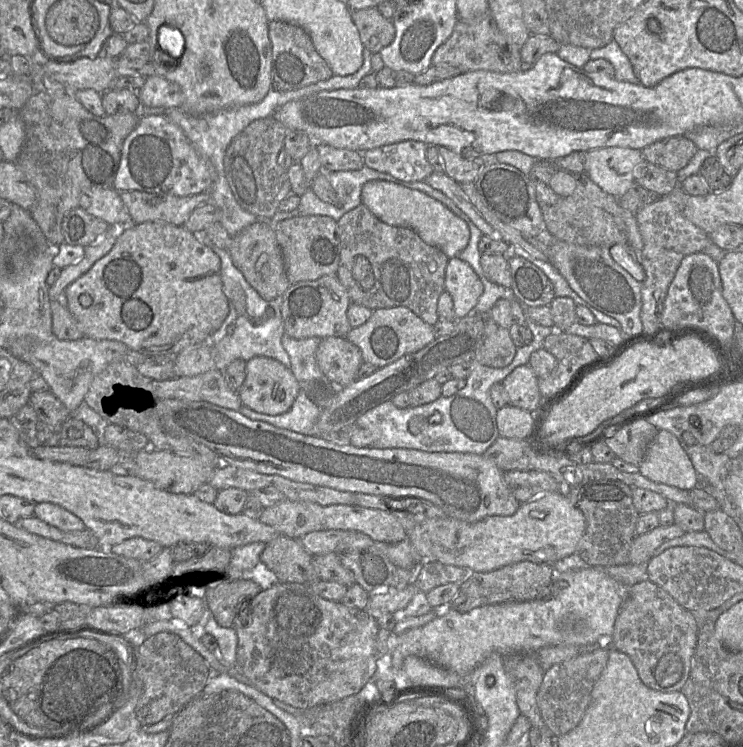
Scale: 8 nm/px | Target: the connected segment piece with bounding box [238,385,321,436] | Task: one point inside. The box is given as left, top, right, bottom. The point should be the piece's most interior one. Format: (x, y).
(302, 417)

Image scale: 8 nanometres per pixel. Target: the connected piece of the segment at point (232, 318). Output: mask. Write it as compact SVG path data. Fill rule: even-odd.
M194 233L201 238L201 241L209 246L221 260L221 279L223 283L223 292L229 300L229 314L207 341L213 345L213 357L216 368L224 370L227 365L236 359L242 359L245 362L256 356L265 356L273 358L283 365L290 368L290 357L282 345L282 336L285 334L281 304L282 298L275 298L267 301L247 282L242 272L234 265L231 256L226 249L218 248L207 238L206 233ZM240 286L246 296L245 313L239 314L235 308L233 300L233 289ZM230 325L235 326L232 335L227 335L227 328Z

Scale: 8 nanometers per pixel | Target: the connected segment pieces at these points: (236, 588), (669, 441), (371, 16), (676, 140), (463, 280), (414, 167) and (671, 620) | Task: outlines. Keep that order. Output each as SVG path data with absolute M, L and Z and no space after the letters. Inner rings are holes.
M252 579L218 580L205 591L204 602L217 623L234 627L236 606L246 597L255 597L262 588Z
M660 429L649 443L638 471L651 481L691 490L697 486L698 473L671 432Z
M377 7L352 11L352 19L364 48L372 54L393 42L396 33L393 22L386 19Z
M675 136L657 141L641 152L646 162L678 172L689 163L697 150L696 145L686 136Z
M458 257L450 258L447 263L444 287L452 297L456 320L472 313L484 290L473 268Z
M406 140L361 152L365 166L406 181L425 181L434 169L426 157L428 145Z
M643 579L628 587L616 617L610 643L626 654L641 681L660 692L679 691L690 676L698 627L692 613L654 582Z

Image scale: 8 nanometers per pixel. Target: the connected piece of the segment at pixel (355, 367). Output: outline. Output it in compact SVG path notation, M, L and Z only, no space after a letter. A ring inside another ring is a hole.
M338 336L321 340L316 350L316 361L324 377L338 388L355 381L364 363L360 349L346 337Z

